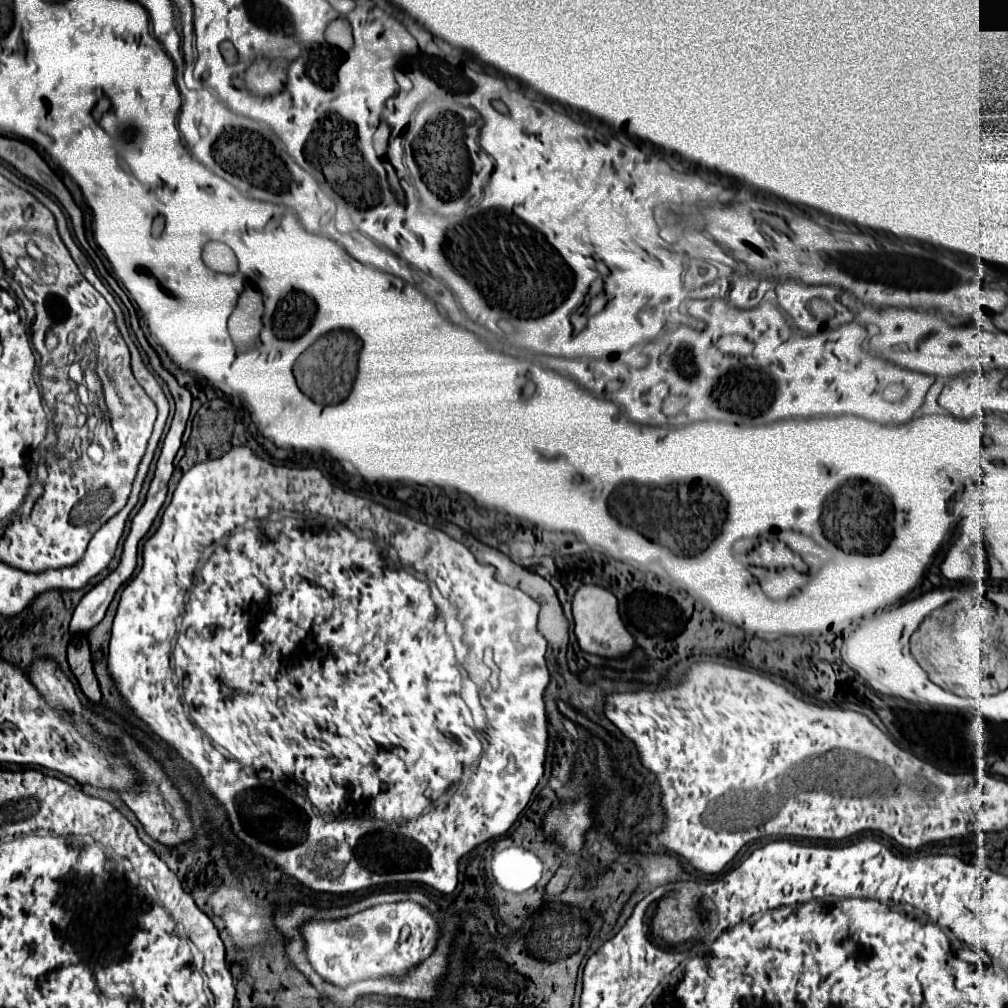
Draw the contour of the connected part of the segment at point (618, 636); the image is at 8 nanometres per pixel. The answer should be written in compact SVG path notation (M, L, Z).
M582 584L572 598L572 614L574 614L574 632L578 638L578 644L584 652L618 658L622 654L628 654L634 648L634 638L624 628L620 614L618 614L618 600L616 596L596 584Z

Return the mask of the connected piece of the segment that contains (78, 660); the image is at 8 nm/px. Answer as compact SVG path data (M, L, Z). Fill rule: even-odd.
M86 636L72 638L72 642L68 646L68 664L70 664L70 670L72 670L72 674L76 676L76 680L80 684L80 690L84 692L84 696L90 702L98 704L102 700L102 694L100 694L98 680L96 680L94 670L92 670L90 646L88 646Z

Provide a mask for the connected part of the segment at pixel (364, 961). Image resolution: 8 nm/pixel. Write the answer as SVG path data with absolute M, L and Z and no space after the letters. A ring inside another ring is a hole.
M396 902L368 908L344 920L308 922L302 926L302 932L308 960L316 972L336 986L348 986L364 978L400 976L410 966L422 962L436 946L438 920L416 902ZM404 926L410 928L410 934L406 942L400 942Z

